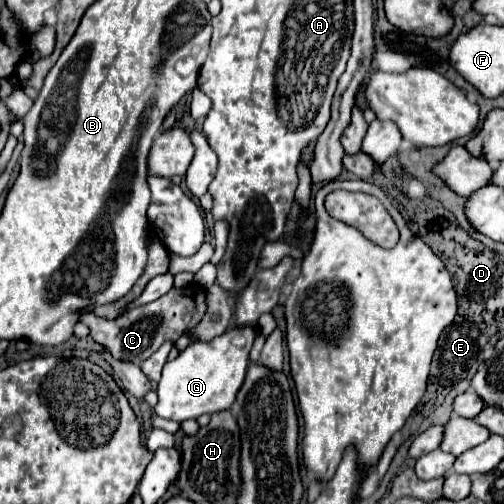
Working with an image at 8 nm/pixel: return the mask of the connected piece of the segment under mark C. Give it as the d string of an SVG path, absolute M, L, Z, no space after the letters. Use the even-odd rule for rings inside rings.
M193 283L183 289L173 287L161 299L157 299L153 303L145 303L141 307L135 307L117 319L103 319L103 317L93 315L91 311L83 311L79 317L79 323L85 323L91 331L89 333L91 339L101 343L103 347L107 347L115 359L143 363L165 341L169 341L169 339L177 341L187 329L195 327L203 319L205 311L207 311L207 291L203 291L197 283Z

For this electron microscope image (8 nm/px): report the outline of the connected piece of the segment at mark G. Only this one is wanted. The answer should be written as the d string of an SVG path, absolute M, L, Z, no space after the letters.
M235 327L227 329L223 335L207 341L207 343L191 343L185 351L181 351L173 361L165 363L161 381L157 385L159 403L155 407L157 415L171 421L185 421L197 419L205 413L225 411L233 405L237 391L243 385L247 365L249 365L249 351L255 339L253 327Z

